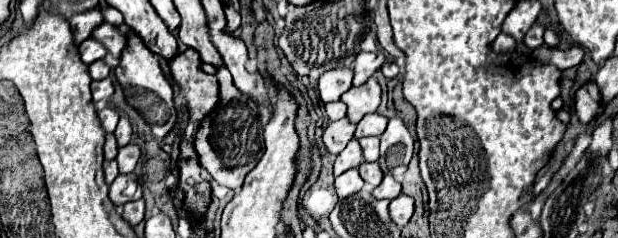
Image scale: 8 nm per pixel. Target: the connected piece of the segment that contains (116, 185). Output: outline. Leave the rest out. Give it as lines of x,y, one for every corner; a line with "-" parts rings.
118,175
118,179
110,185
110,201
114,205
124,205
130,201
130,197
124,197
124,189
126,189
126,181
134,177
134,175

